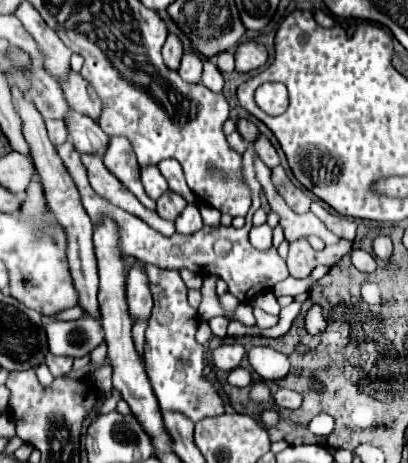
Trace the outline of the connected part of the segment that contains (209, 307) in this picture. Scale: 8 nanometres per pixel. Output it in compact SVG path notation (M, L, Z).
M214 274L208 276L208 278L204 278L204 284L202 284L202 304L198 308L200 320L210 320L214 316L224 316L224 310L218 304L216 282L218 282L218 276L214 276Z

